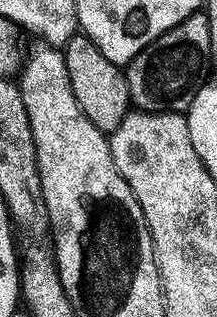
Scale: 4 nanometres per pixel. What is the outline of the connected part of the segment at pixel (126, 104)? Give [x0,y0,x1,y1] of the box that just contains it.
[63,33,131,133]

